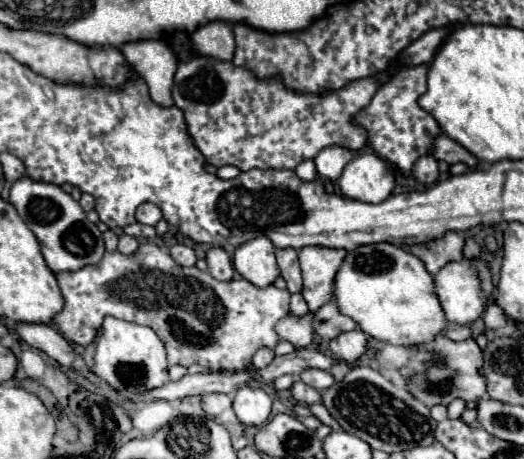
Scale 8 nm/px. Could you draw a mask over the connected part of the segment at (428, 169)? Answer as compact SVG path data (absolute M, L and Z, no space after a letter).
M429 155L421 157L421 159L415 163L415 167L413 167L413 175L415 175L415 179L417 179L419 183L423 183L423 185L433 185L433 183L437 183L437 179L439 179L437 161L435 161L433 157L429 157Z

